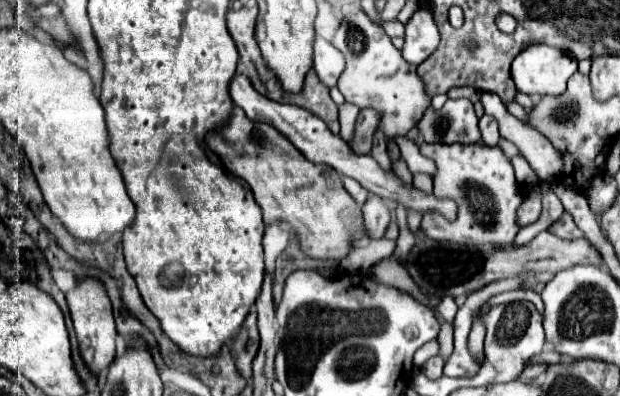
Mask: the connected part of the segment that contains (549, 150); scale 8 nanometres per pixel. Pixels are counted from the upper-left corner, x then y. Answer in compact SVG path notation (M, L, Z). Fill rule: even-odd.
M483 93L481 103L487 113L491 113L495 119L499 119L499 131L501 135L511 141L521 155L529 161L531 169L537 173L541 181L551 183L561 169L561 155L553 149L553 145L543 137L537 129L521 123L513 115L507 113L503 101L495 93Z

